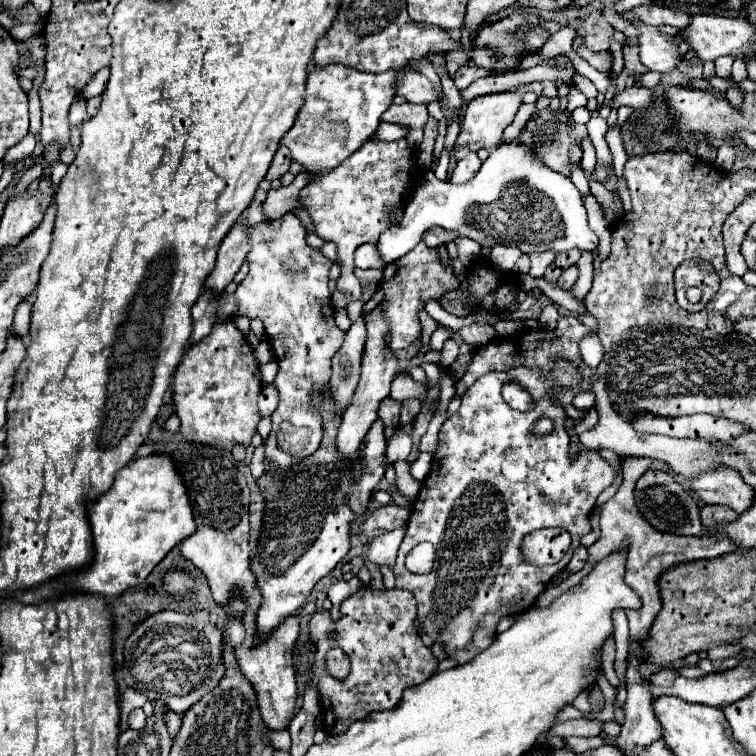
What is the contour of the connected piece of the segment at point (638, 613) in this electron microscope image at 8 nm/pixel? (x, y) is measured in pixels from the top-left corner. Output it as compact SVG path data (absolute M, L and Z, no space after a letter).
M628 459L622 465L622 483L616 491L616 495L612 499L608 499L602 509L600 509L600 529L602 529L602 537L588 547L590 557L594 557L596 563L600 563L608 553L620 551L622 545L628 541L628 549L626 549L626 575L624 581L630 589L634 589L642 601L640 609L626 609L628 621L630 621L630 639L632 641L640 641L648 635L648 629L656 617L656 613L660 611L660 593L656 589L656 577L660 577L660 573L664 573L666 569L670 569L672 565L678 563L686 563L686 561L696 561L696 559L714 559L720 555L726 555L730 551L736 549L736 545L730 545L732 541L728 541L726 537L716 537L716 535L702 535L702 537L680 537L680 535L670 535L670 533L662 533L652 529L652 525L648 525L642 517L640 511L636 509L634 503L634 485L638 481L638 477L650 467L652 461L648 459Z

